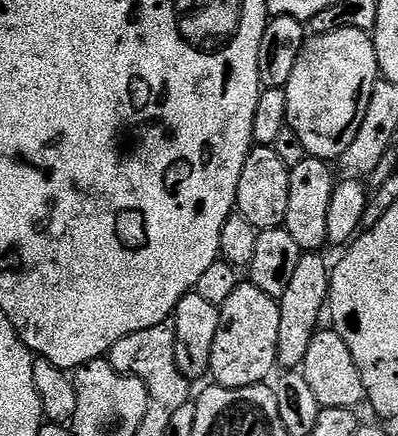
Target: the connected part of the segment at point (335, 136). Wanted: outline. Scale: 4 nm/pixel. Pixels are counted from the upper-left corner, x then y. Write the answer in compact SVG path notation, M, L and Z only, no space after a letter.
M339 29L333 33L317 33L309 36L298 55L298 63L294 63L294 71L290 74L286 91L287 128L292 129L302 138L309 157L317 157L320 161L335 162L354 143L359 128L362 127L371 92L380 77L378 55L375 40L369 34L353 29Z

